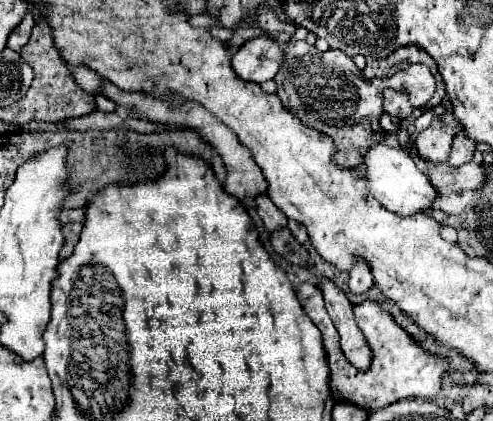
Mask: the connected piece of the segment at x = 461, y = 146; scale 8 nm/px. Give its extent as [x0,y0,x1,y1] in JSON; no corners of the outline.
[448,133,476,167]

